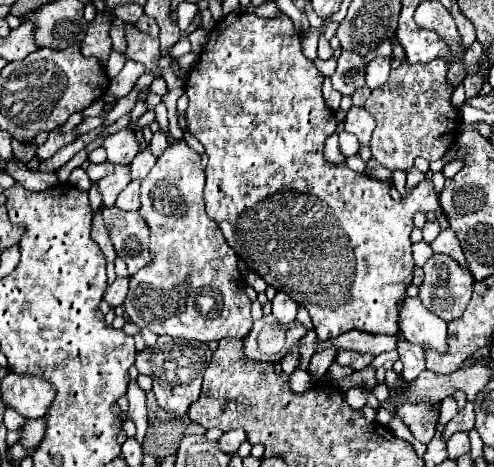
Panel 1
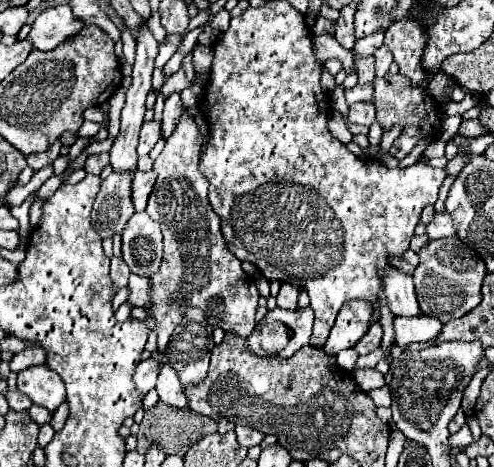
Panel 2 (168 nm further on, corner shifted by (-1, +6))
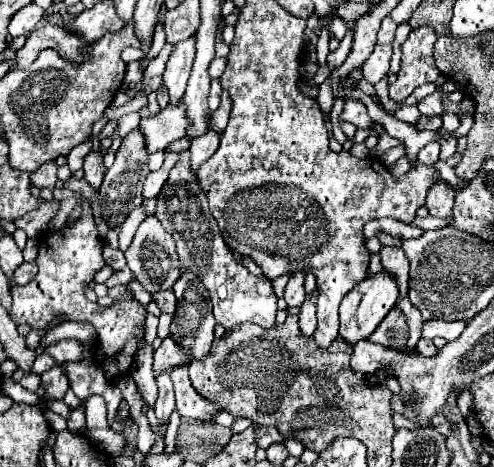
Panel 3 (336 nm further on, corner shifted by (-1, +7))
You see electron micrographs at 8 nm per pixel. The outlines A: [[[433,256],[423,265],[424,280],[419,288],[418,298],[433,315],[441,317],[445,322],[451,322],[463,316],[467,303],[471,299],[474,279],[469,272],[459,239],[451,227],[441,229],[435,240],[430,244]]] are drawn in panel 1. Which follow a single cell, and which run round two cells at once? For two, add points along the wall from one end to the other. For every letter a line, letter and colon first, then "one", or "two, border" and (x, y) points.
A: two, border (435, 253), (445, 253), (466, 268)

